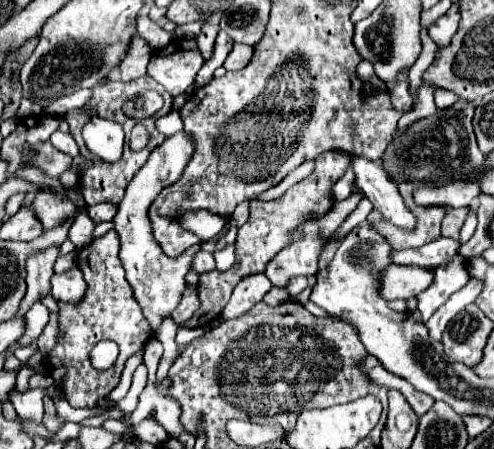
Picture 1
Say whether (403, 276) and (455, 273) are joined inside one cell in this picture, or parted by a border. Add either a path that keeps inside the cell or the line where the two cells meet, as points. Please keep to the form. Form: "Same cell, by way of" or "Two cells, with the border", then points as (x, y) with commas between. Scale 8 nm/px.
Two cells, with the border (417, 298), (419, 296), (419, 293), (422, 293), (434, 281), (433, 269)

